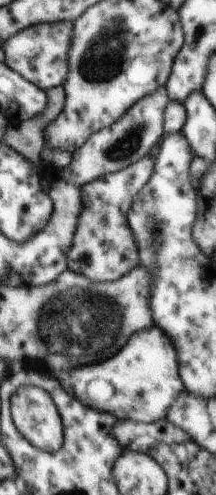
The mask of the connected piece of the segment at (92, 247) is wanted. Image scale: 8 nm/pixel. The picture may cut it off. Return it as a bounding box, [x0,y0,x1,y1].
[71,155,155,281]

